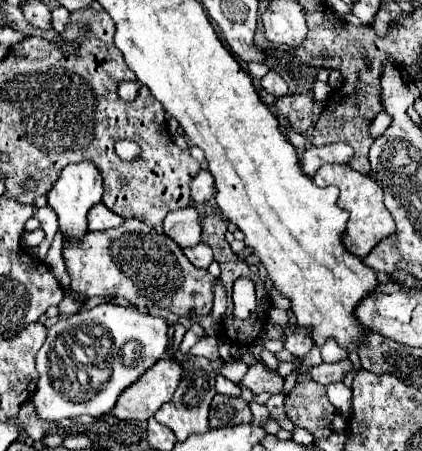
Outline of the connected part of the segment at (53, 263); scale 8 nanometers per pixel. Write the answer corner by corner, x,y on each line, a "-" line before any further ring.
58,230
56,236
54,236
54,240
52,240
52,244
50,244
50,250
48,250
44,262
48,264
48,268
50,268
50,272
56,276
56,280
58,280
62,286
68,286
68,284
70,284
70,276
68,276
68,272
66,272
66,268
64,268
62,246
64,246
64,236
62,236
62,232

